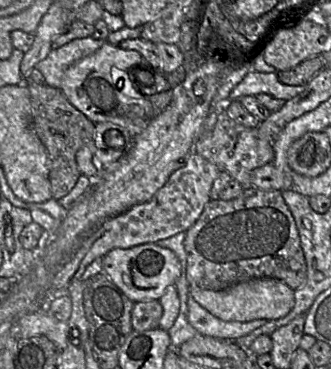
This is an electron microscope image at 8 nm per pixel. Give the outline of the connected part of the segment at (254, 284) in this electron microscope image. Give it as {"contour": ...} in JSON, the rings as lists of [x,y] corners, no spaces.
{"contour":[[[269,278],[237,283],[221,291],[189,286],[189,293],[210,314],[223,321],[248,322],[256,319],[271,321],[287,315],[295,304],[294,290],[281,280]]]}

